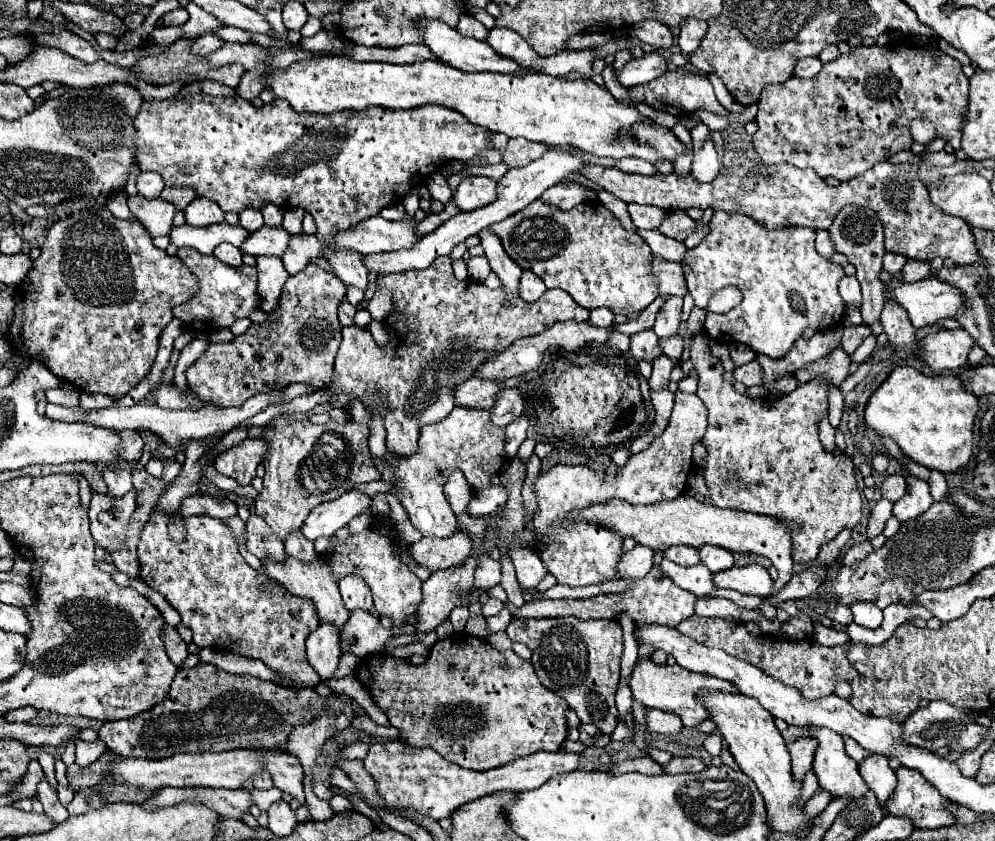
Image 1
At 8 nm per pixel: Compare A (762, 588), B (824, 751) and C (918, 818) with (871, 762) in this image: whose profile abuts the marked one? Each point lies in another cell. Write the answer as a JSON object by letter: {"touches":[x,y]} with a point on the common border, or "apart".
{"A":"apart","B":{"touches":[862,777]},"C":{"touches":[894,788]}}

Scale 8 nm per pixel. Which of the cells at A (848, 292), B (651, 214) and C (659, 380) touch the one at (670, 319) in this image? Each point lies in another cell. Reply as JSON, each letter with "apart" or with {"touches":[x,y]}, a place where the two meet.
{"A":"apart","B":"apart","C":"apart"}

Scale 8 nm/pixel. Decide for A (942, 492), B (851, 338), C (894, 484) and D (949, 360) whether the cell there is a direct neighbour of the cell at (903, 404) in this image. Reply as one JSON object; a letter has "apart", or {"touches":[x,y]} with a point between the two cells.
{"A":{"touches":[938,470]},"B":"apart","C":"apart","D":{"touches":[946,372]}}

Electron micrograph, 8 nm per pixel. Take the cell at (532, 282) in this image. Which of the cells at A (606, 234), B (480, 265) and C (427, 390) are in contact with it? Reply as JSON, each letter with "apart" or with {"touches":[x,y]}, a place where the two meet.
{"A":{"touches":[537,275]},"B":"apart","C":{"touches":[535,300]}}

